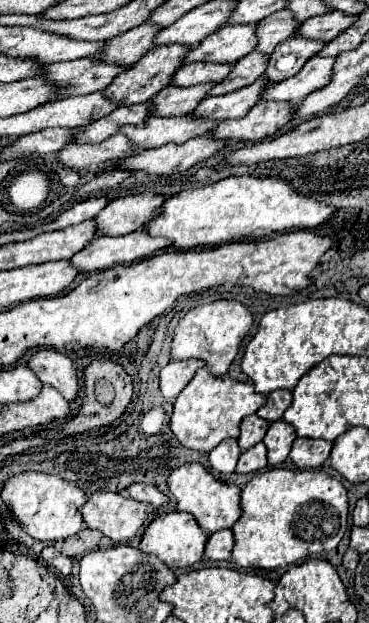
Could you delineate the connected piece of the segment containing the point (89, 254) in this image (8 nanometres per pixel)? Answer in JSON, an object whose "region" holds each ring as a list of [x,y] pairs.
{"region":[[[135,231],[125,237],[97,237],[91,245],[87,245],[87,249],[83,249],[83,253],[71,257],[71,263],[81,269],[81,273],[95,273],[119,263],[147,259],[169,245],[169,239],[151,237],[143,231]]]}

